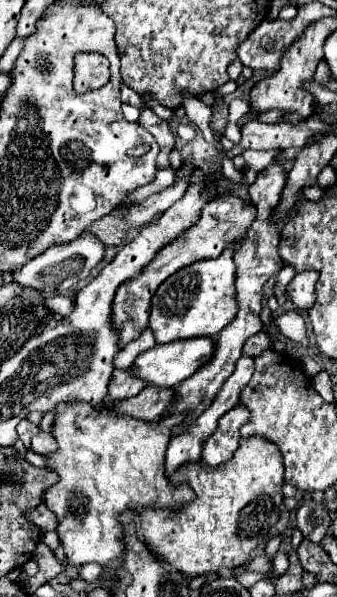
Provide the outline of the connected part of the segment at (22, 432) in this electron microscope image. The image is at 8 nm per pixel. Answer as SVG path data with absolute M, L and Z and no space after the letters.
M22 419L22 421L18 423L18 435L20 435L20 439L22 439L22 443L24 443L26 447L30 447L30 439L32 439L34 435L38 435L38 433L40 433L40 427L34 425L34 423L30 423L28 419Z

